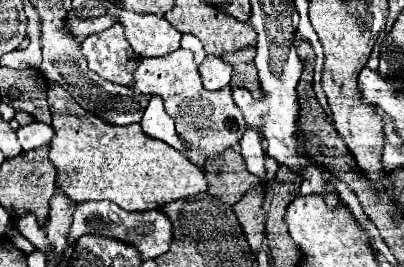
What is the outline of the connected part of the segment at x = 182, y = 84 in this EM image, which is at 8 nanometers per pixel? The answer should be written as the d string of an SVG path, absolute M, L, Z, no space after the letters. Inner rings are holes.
M178 48L166 56L142 58L138 68L134 70L134 80L134 92L150 96L158 94L164 100L168 116L172 116L176 122L178 136L192 152L192 156L188 158L192 164L198 164L196 156L200 156L200 152L204 152L208 160L210 156L226 152L228 148L238 148L238 142L246 132L246 122L242 118L240 108L232 100L232 88L226 86L214 92L206 90L202 86L190 50Z

